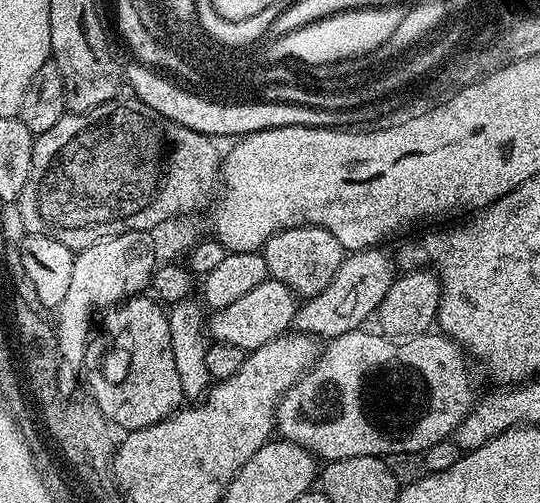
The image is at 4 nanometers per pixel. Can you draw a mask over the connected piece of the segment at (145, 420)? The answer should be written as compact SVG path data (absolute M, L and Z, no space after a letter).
M147 293L137 294L134 298L127 298L124 302L120 302L117 306L111 307L107 311L108 326L112 330L120 330L120 335L116 338L116 347L109 352L104 358L104 367L101 368L100 374L104 377L104 386L100 386L94 390L97 408L103 413L109 423L121 426L121 431L141 430L142 428L150 428L152 424L158 424L162 420L166 420L171 414L176 413L185 405L186 399L184 389L182 388L182 380L178 380L178 367L174 365L174 348L170 344L170 324L168 323L169 311L155 297L149 296Z

